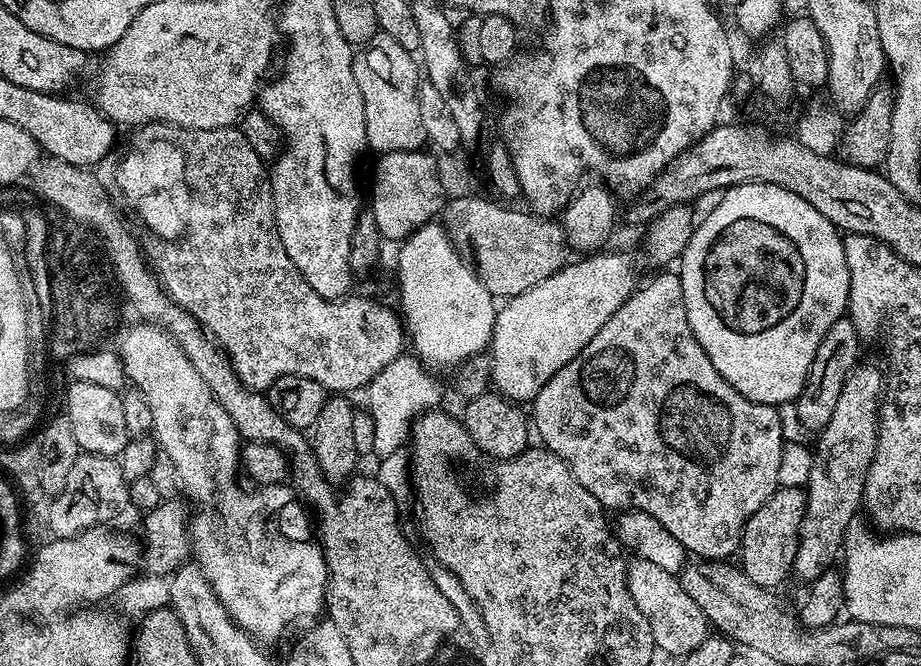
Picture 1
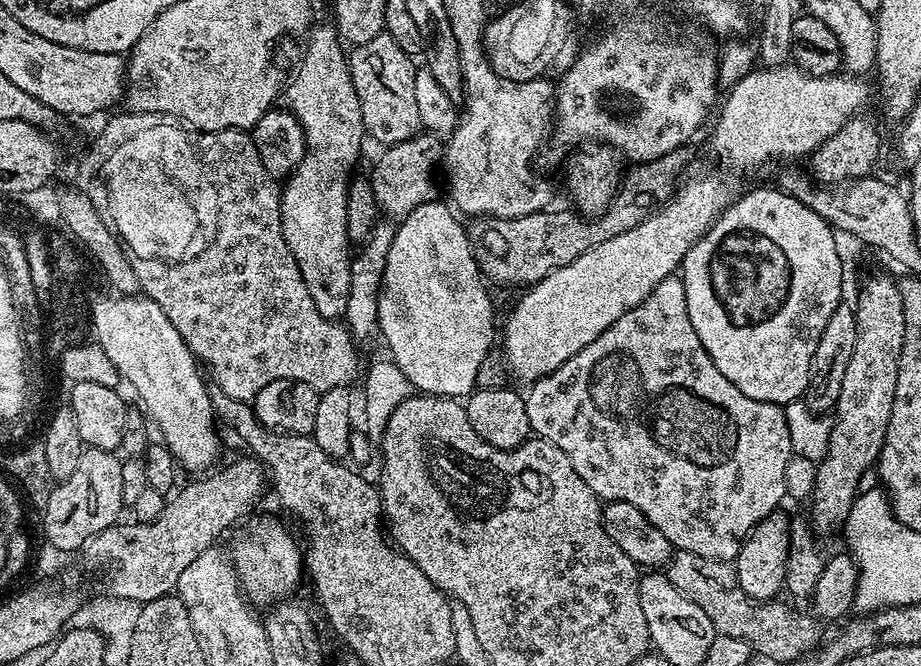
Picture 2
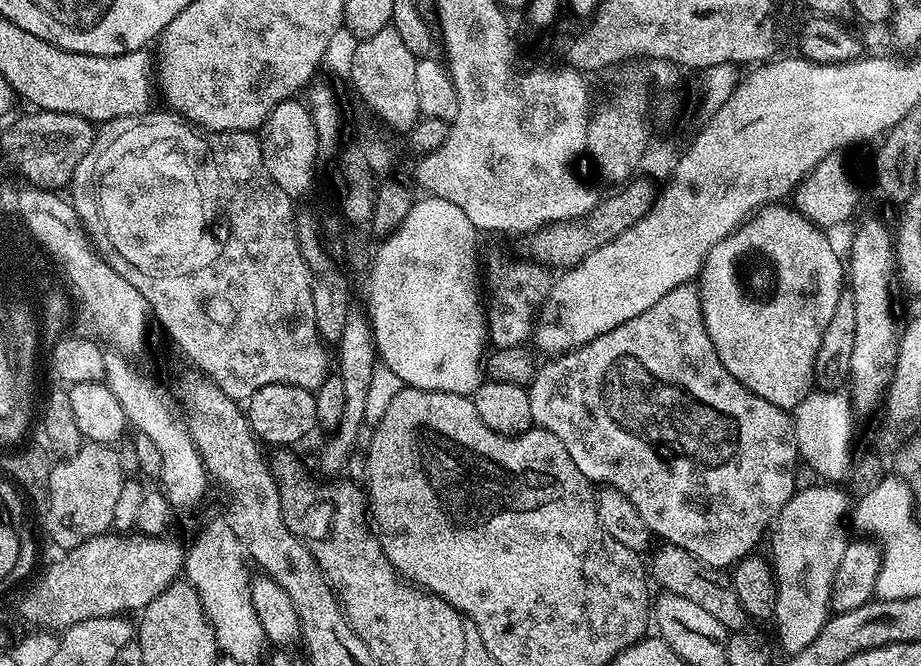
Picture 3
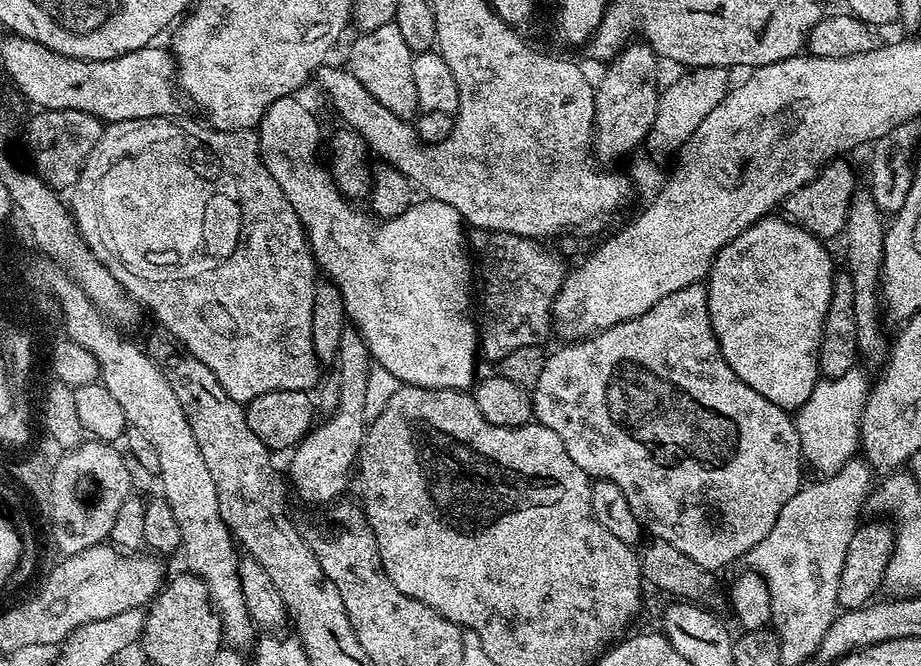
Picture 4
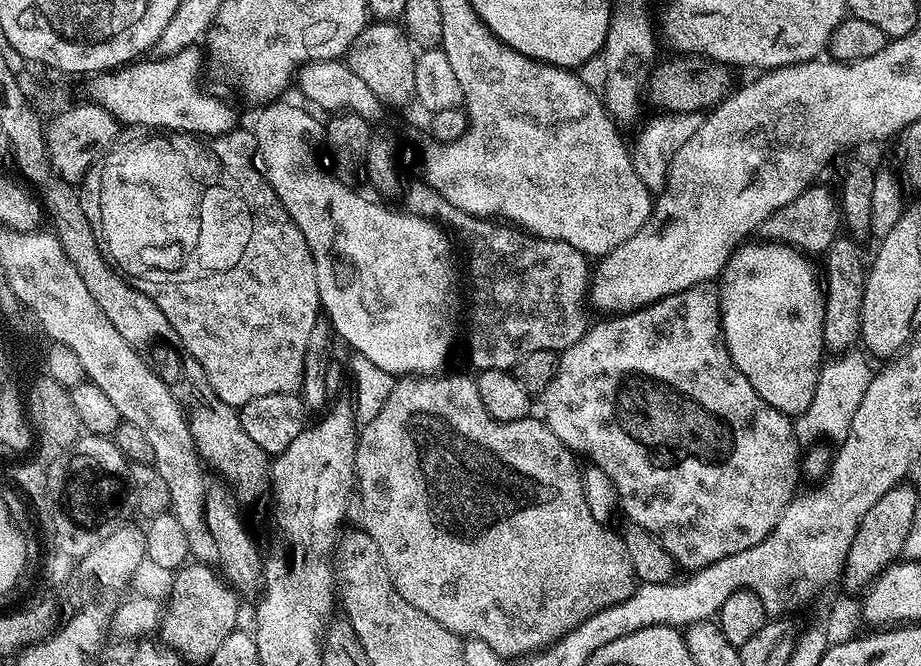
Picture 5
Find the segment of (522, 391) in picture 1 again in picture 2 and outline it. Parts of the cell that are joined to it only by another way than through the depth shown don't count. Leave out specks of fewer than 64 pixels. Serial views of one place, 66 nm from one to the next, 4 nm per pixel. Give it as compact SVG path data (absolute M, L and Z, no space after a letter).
M760 66L746 74L727 93L728 101L724 109L723 104L719 109L720 117L719 112L715 117L712 144L716 147L716 165L713 168L705 172L693 171L677 188L676 195L650 218L646 218L642 226L634 226L634 230L626 230L626 234L618 234L618 238L610 238L586 250L586 254L570 262L570 266L554 270L554 274L542 278L525 291L528 293L509 314L508 325L504 328L504 356L508 359L509 370L520 380L538 381L590 346L590 342L614 326L622 314L634 310L634 306L641 304L666 277L673 275L683 265L684 256L693 244L708 233L713 222L745 191L744 179L747 176L754 175L767 160L796 162L799 156L811 157L822 146L822 142L838 134L844 123L863 109L860 107L868 100L868 88L860 80L863 79L852 74L811 76L795 66Z

